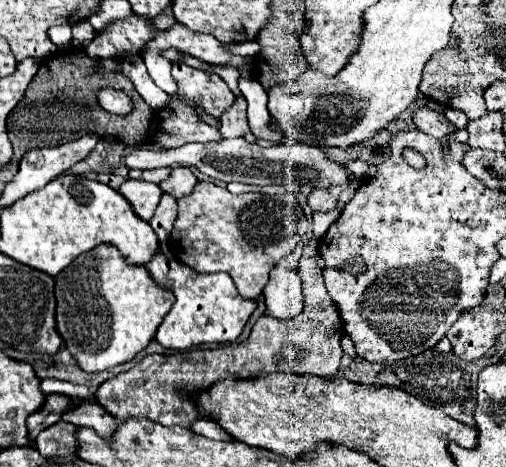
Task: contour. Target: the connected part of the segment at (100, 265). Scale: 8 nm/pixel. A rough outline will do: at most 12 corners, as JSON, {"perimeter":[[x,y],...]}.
{"perimeter":[[119,249],[55,277],[57,329],[87,373],[149,345],[175,295]]}

